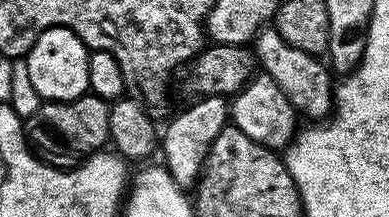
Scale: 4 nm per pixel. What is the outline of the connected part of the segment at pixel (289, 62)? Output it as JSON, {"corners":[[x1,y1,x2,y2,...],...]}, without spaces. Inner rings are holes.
{"corners":[[265,28,258,33,255,53,260,69,279,84,298,115,305,117,306,114,309,120,325,120,332,115,335,109,335,78,330,67,318,55,295,48,275,28]]}

